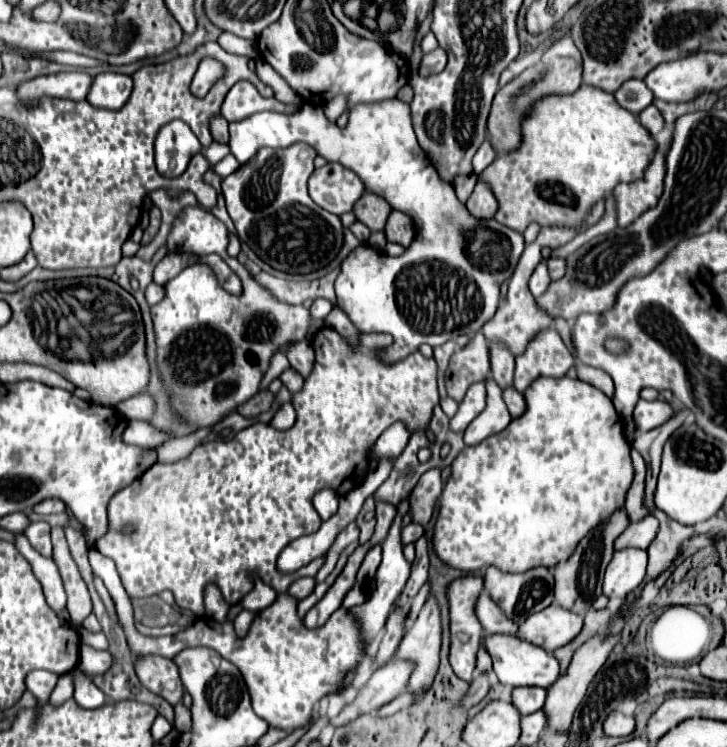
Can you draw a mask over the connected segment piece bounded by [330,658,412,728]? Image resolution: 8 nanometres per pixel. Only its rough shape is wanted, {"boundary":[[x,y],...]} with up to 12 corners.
{"boundary":[[392,658],[330,720],[344,726],[406,688],[410,662]]}

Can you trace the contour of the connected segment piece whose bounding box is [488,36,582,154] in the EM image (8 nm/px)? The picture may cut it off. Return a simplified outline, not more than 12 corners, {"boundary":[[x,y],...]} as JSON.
{"boundary":[[564,36],[498,90],[492,148],[516,150],[520,124],[546,94],[582,84],[582,56]]}

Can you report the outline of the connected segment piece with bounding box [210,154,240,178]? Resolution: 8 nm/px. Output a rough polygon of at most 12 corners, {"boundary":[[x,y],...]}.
{"boundary":[[232,154],[210,166],[220,178],[230,176],[240,166]]}

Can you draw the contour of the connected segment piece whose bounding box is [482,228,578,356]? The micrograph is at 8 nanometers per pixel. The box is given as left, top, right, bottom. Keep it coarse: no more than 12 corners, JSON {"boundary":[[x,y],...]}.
{"boundary":[[542,228],[510,278],[506,300],[482,328],[514,356],[552,324],[528,290],[544,246],[570,242],[574,228]]}

